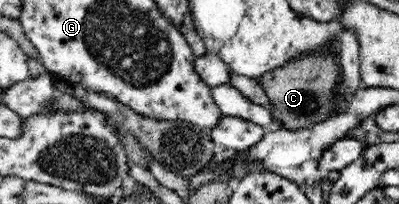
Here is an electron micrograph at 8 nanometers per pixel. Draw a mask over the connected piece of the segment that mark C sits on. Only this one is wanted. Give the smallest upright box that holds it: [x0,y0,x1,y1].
[258,45,342,130]

